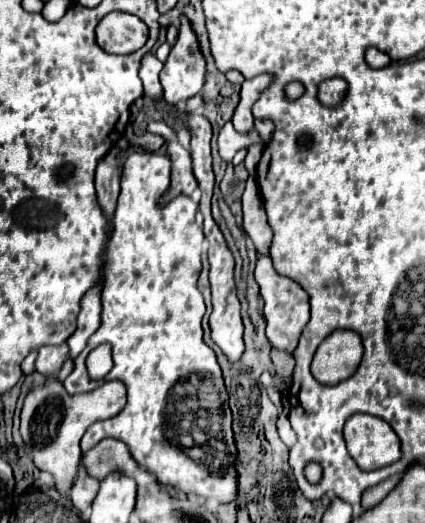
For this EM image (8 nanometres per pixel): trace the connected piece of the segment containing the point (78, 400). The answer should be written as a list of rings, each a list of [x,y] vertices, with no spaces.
[[[58,378],[44,382],[42,386],[34,386],[32,392],[24,398],[22,414],[20,414],[20,434],[24,444],[28,444],[34,452],[34,464],[50,472],[56,480],[60,492],[70,490],[76,470],[80,464],[80,438],[84,436],[86,428],[96,420],[106,420],[116,416],[127,402],[125,385],[118,380],[108,381],[98,388],[80,396],[70,396]]]

